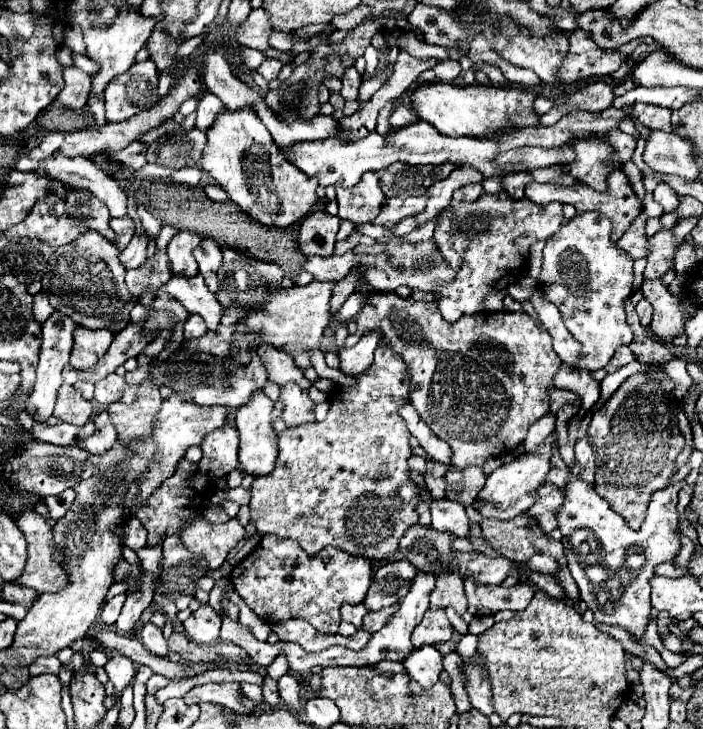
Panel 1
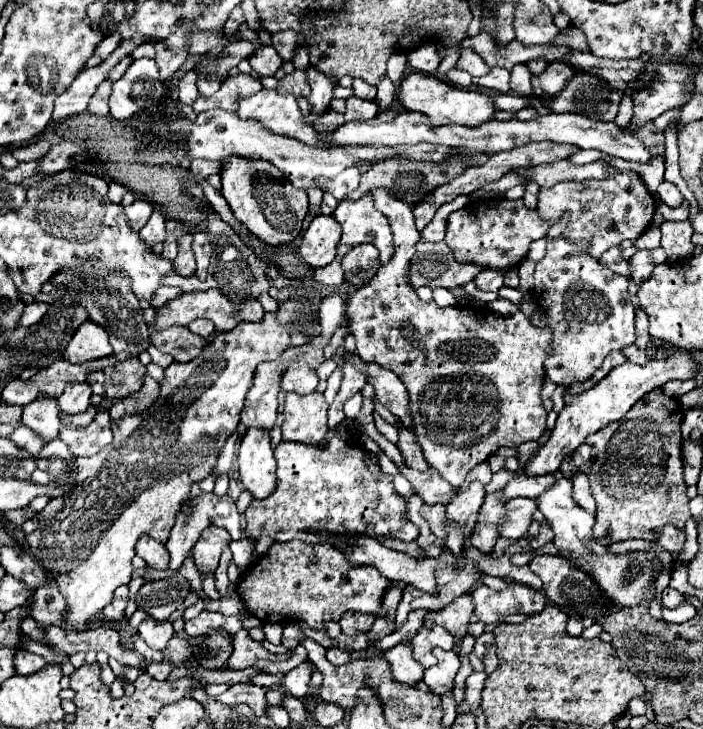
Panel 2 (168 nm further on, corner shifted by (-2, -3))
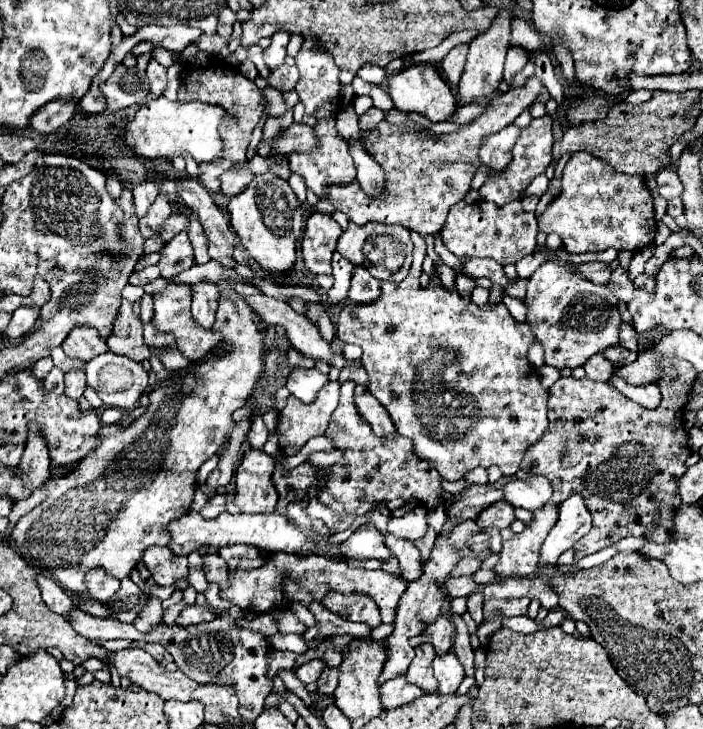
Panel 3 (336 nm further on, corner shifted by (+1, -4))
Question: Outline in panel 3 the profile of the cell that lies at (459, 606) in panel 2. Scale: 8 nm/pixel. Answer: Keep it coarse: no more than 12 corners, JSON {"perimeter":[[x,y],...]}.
{"perimeter":[[439,616],[411,644],[431,642],[435,654],[451,650],[453,620]]}

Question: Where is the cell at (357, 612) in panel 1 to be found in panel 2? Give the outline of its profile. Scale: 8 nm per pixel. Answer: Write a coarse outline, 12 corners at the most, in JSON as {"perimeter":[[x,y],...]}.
{"perimeter":[[348,611],[340,619],[342,633],[370,631],[376,615]]}

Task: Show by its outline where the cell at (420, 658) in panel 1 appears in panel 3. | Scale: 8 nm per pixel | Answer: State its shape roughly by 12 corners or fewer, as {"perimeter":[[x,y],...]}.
{"perimeter":[[453,652],[435,656],[439,694],[455,694],[465,678]]}

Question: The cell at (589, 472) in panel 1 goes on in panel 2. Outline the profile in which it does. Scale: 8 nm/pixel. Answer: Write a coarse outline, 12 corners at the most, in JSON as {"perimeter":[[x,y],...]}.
{"perimeter":[[572,477],[572,497],[584,511],[596,515],[588,477]]}

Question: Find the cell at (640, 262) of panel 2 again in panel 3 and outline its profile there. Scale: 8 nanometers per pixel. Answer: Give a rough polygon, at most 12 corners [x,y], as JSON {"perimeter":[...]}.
{"perimeter":[[617,266],[611,274],[609,288],[621,302],[629,302],[635,290],[629,270]]}

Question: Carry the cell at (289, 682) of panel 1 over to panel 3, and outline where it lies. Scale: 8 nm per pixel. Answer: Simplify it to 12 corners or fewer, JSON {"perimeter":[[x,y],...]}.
{"perimeter":[[323,660],[297,666],[295,676],[307,686],[323,670]]}

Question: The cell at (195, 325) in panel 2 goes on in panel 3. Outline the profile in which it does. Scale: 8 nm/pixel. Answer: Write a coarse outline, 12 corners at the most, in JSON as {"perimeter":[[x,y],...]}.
{"perimeter":[[215,284],[193,286],[191,316],[197,326],[211,330],[217,312]]}

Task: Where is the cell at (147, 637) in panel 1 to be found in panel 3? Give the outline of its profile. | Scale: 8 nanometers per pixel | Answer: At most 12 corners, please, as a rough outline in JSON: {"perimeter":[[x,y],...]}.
{"perimeter":[[161,600],[149,604],[133,620],[135,628],[149,634],[163,624]]}

